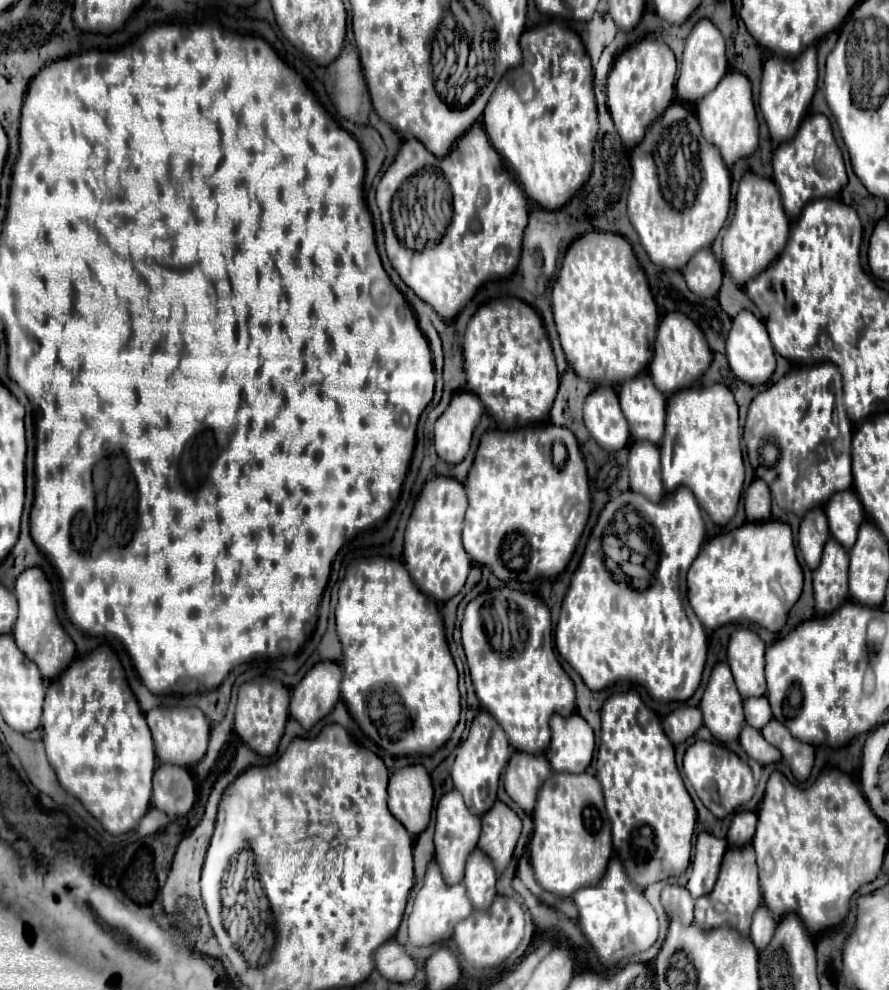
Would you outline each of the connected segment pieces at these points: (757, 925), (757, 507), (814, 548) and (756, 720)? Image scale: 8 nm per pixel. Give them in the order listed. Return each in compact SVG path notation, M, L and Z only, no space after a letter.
M759 906L759 910L755 912L753 924L751 924L751 942L755 944L755 948L761 952L767 948L767 944L773 938L777 922L771 918L771 912L767 910L767 906Z
M755 480L745 492L747 522L767 522L771 518L771 494L763 480Z
M821 508L809 510L805 514L805 518L801 520L799 550L811 570L815 570L819 566L821 552L823 552L823 546L827 540L829 540L829 526L827 526L827 518L825 518L823 510Z
M747 698L745 706L745 722L753 726L755 730L761 730L773 716L771 716L771 706L767 698Z

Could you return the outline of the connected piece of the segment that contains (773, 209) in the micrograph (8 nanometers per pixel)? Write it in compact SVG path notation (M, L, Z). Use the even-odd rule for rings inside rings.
M747 172L735 198L735 214L723 236L723 268L733 278L733 282L743 288L783 252L783 246L789 238L789 220L783 214L779 190L771 180ZM757 198L765 198L765 208Z

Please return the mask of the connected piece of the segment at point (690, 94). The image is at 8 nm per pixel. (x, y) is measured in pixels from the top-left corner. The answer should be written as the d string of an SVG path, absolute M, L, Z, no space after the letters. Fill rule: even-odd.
M701 20L695 24L691 30L683 58L681 58L681 68L679 68L679 78L677 78L677 100L683 104L693 104L707 96L709 92L715 90L715 86L721 82L721 78L727 74L727 58L725 58L725 40L721 32L715 28L711 20Z

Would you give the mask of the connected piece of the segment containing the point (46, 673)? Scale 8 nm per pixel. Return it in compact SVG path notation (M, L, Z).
M27 568L17 578L15 596L19 602L19 618L17 618L17 624L13 630L15 644L29 660L33 660L39 666L43 678L53 680L73 662L75 644L67 636L67 632L63 630L63 626L59 624L59 620L55 616L55 606L53 606L53 598L51 598L51 584L45 578L43 570L41 568Z

